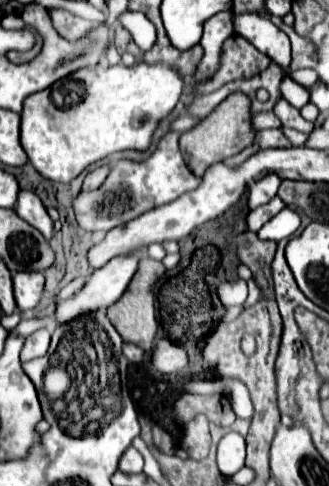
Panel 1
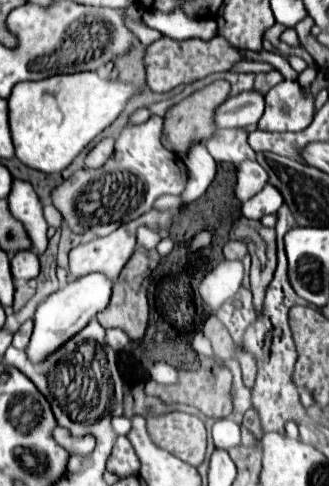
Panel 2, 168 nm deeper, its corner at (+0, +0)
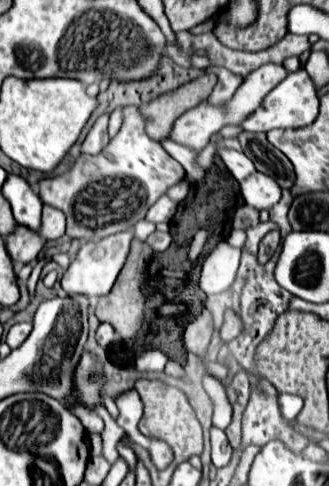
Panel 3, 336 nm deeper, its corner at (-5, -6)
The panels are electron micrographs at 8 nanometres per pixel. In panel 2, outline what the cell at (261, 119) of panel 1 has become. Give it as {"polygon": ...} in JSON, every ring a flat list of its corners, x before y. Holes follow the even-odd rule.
{"polygon":[[242,92,228,98,216,112,218,128,244,128,256,126,264,114,264,96,258,92]]}

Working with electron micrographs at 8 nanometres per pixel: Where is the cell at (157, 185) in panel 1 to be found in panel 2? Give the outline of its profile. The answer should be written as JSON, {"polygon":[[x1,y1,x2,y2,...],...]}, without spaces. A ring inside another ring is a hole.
{"polygon":[[152,116,144,124,122,130,112,158,102,168,78,170,72,178,62,182,52,192,52,204,60,210,72,232,84,234,90,230,96,236,106,236,124,222,132,222,150,212,160,196,182,196,186,182,186,164,162,146,162,118]]}

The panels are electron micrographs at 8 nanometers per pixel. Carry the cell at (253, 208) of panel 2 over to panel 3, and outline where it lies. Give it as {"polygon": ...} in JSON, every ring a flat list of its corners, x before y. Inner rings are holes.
{"polygon":[[253,172,241,182,241,194,249,206,257,210,269,210,279,202,281,188,271,176,263,172]]}

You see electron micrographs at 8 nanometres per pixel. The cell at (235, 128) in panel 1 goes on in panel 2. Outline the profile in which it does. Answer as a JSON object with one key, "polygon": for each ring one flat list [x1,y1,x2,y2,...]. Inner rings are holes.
{"polygon":[[218,80,218,82,198,90,196,94,186,98,184,102,176,104,172,110,168,110,168,114,164,118,164,136,162,136,164,148,178,154,180,158,186,158,188,150,194,144,208,142,212,136,216,136,218,128,216,128,216,122,214,122,214,114,216,114,216,108,222,102,226,102,226,98,230,98,230,84,226,80]]}

